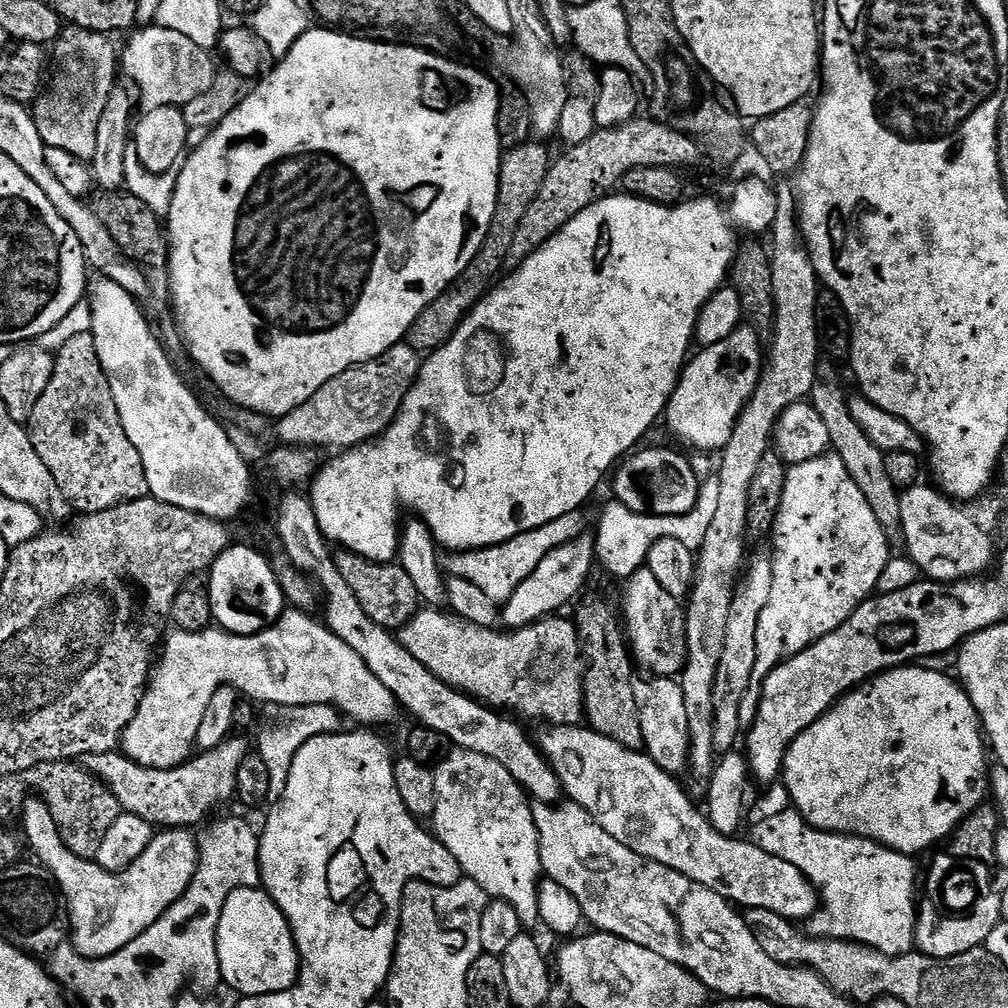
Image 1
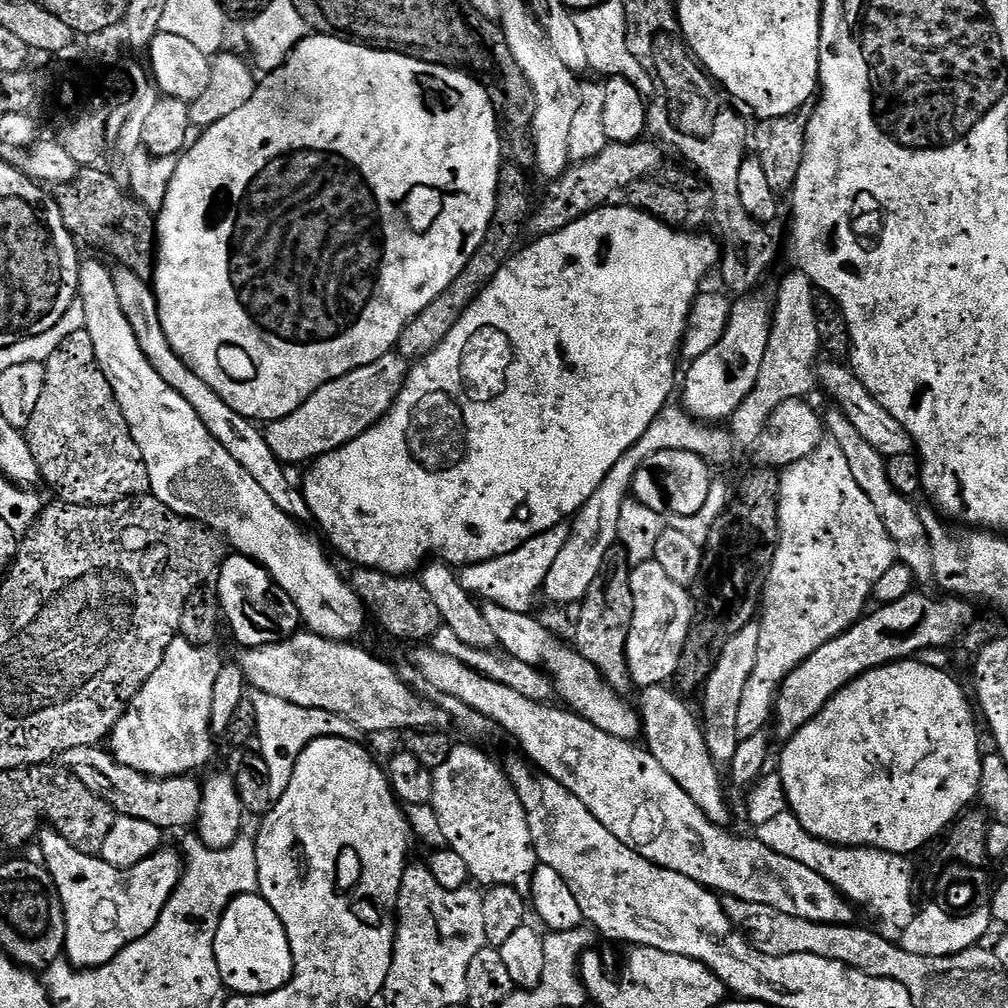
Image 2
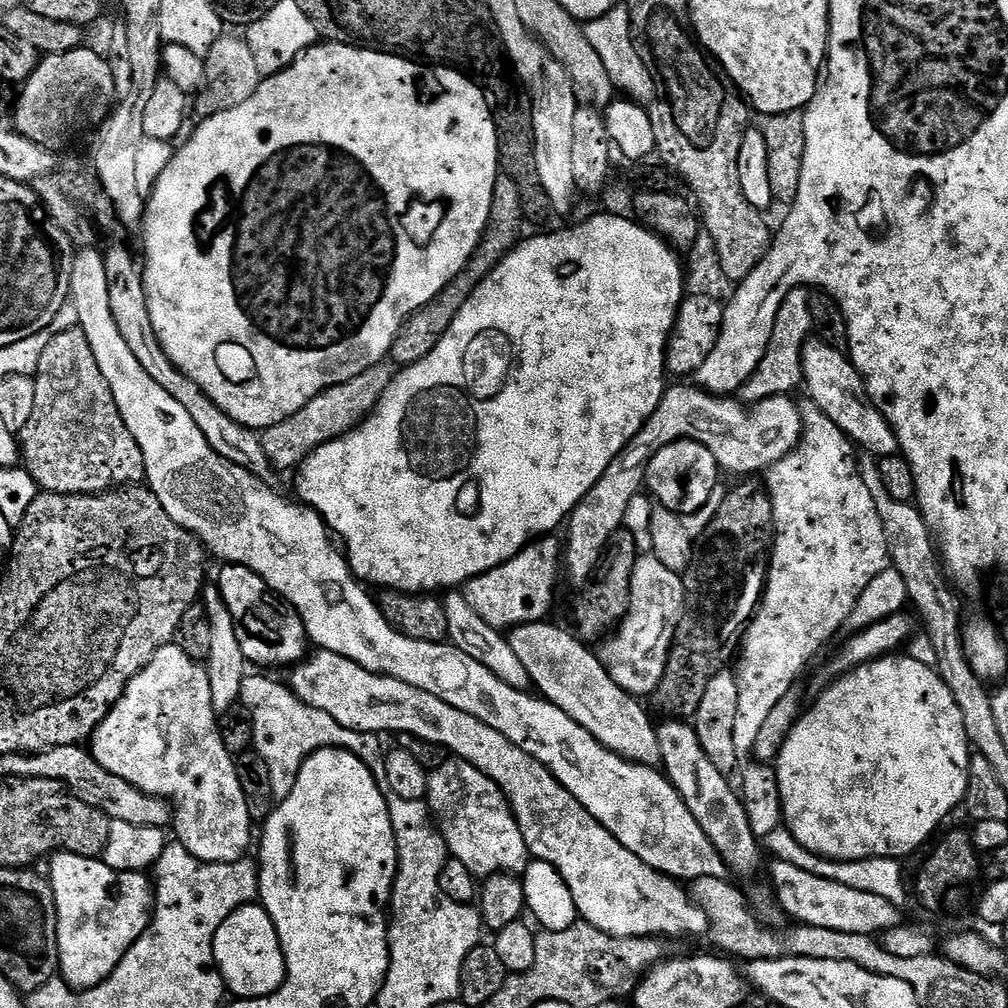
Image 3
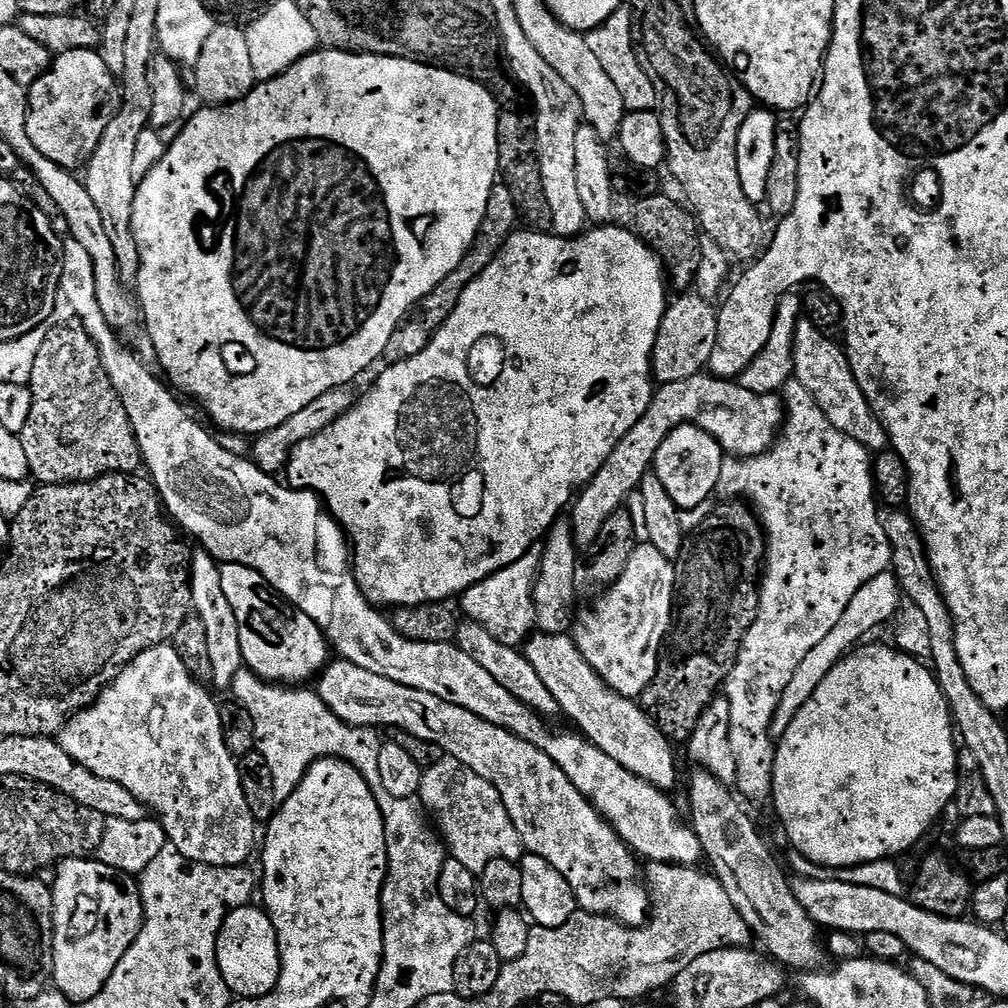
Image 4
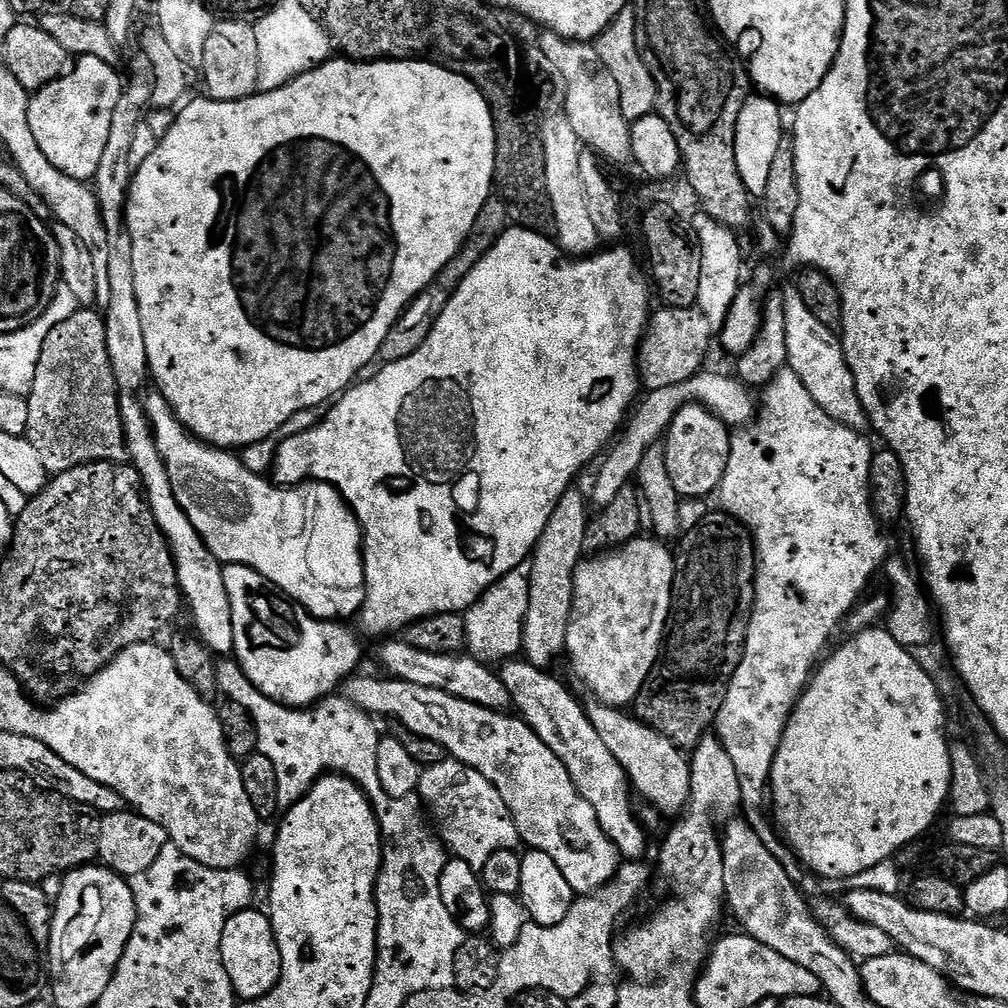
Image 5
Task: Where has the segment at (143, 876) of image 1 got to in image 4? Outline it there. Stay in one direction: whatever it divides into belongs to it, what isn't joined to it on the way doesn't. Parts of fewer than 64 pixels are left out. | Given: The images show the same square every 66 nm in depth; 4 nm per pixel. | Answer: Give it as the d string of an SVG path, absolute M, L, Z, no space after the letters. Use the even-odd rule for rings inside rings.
M99 858L62 860L55 872L56 881L50 884L54 922L52 980L54 988L56 984L57 990L61 992L59 995L65 1001L73 1000L73 1005L79 1006L102 991L118 962L122 962L126 950L130 950L134 938L138 938L144 925L144 903L140 897L139 883L131 875L106 866Z

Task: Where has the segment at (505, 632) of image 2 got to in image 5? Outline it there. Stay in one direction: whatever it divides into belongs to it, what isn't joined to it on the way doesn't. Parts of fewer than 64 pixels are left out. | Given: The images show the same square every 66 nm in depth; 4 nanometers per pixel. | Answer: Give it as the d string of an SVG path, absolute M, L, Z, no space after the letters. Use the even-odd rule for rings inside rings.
M599 702L593 705L593 708L587 709L588 718L598 732L598 738L606 742L606 750L610 750L618 766L622 766L635 795L639 799L641 796L649 800L662 815L679 817L689 807L692 798L692 765L689 757L665 736L641 724L635 715L628 713L627 716L627 711Z

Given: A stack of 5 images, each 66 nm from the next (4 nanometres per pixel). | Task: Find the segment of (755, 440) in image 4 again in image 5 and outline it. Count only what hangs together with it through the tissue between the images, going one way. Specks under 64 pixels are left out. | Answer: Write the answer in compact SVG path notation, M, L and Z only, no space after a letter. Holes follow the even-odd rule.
M702 370L697 376L686 382L678 382L678 386L666 386L662 390L648 392L645 400L643 397L635 405L634 411L627 417L622 431L615 437L614 443L603 453L602 459L599 461L601 464L600 469L596 472L596 481L592 484L592 496L590 492L591 503L597 509L614 502L614 498L621 490L633 483L638 466L642 466L642 458L646 455L646 450L657 447L663 441L678 410L682 410L685 404L701 404L703 408L713 412L723 424L729 426L735 426L735 424L740 424L736 426L748 426L753 423L758 412L758 404L748 385L740 383L739 379L733 378L731 375L728 377L723 376L720 372L708 371Z

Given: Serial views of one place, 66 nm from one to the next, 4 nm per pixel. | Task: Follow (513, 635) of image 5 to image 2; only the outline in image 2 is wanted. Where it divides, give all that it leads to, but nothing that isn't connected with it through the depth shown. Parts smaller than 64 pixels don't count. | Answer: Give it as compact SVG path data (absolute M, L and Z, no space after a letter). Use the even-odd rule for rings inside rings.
M567 523L554 526L534 538L530 538L518 550L510 554L502 554L493 560L478 562L461 567L458 572L460 585L481 601L497 604L506 610L531 613L532 603L536 596L541 595L546 574L550 574L550 566L554 566L554 558L558 558L559 552L568 537L569 525Z

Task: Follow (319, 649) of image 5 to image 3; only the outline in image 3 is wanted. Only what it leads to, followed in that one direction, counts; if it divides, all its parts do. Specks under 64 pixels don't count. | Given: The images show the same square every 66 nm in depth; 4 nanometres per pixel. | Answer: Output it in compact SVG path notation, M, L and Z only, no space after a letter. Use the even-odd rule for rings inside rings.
M224 566L220 572L218 587L238 630L238 642L242 642L242 654L249 665L295 665L305 659L310 648L308 632L298 626L296 611L286 600L280 599L256 572L239 566Z

